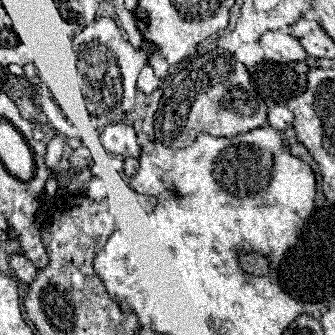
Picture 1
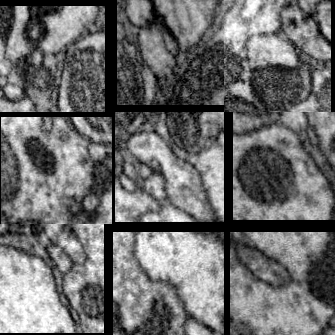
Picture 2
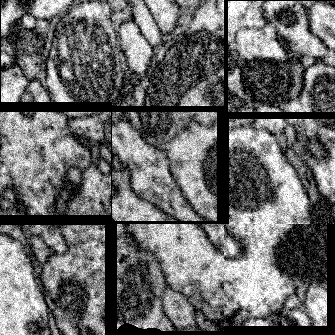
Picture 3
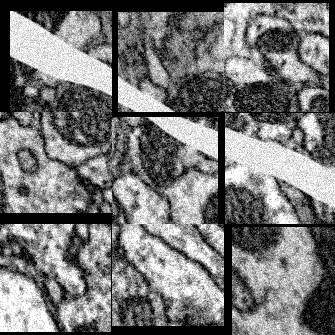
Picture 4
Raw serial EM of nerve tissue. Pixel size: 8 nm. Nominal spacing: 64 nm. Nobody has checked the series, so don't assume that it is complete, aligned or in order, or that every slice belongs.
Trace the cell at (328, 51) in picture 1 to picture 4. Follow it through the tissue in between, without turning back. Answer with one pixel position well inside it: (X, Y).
(273, 36)

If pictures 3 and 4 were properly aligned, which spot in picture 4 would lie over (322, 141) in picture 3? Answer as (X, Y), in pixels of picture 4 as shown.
(331, 147)

